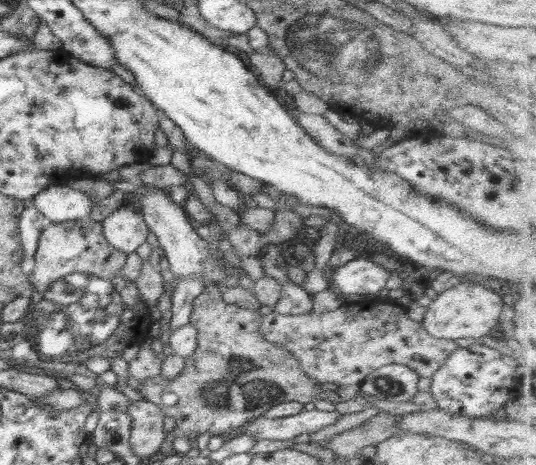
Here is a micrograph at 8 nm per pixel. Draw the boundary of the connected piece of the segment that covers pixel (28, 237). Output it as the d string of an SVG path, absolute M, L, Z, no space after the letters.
M27 207L20 212L19 236L27 265L36 254L42 229L50 222L36 207Z

